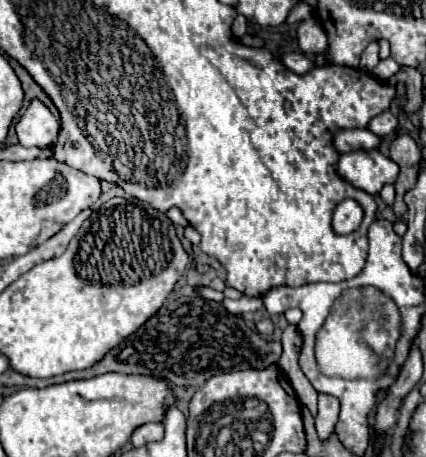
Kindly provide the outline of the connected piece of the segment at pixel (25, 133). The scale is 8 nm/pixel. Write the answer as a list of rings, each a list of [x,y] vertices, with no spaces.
[[[32,101],[26,113],[16,123],[16,135],[24,147],[46,149],[54,143],[60,131],[58,119],[40,101]]]

